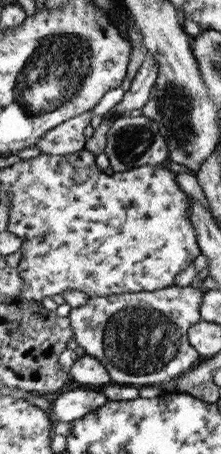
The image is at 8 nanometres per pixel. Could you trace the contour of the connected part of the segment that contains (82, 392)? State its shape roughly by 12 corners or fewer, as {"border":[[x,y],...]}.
{"border":[[102,389],[62,394],[52,407],[56,423],[74,423],[109,401]]}

